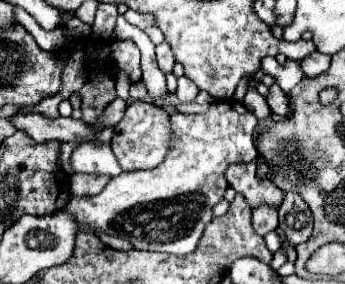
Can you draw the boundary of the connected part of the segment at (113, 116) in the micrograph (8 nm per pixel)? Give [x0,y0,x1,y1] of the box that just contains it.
[102,97,126,127]

